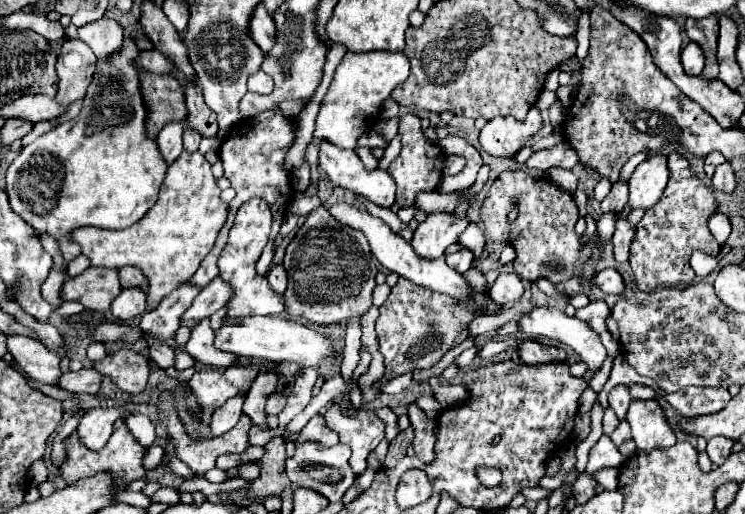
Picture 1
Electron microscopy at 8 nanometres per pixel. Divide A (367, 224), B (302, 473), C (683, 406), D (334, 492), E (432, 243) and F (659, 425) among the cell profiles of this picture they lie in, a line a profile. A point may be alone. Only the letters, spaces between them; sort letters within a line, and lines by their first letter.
A
B D
C
E
F

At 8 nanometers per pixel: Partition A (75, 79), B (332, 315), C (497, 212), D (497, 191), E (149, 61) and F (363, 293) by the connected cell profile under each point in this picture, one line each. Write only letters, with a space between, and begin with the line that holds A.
A
B F
C D
E

